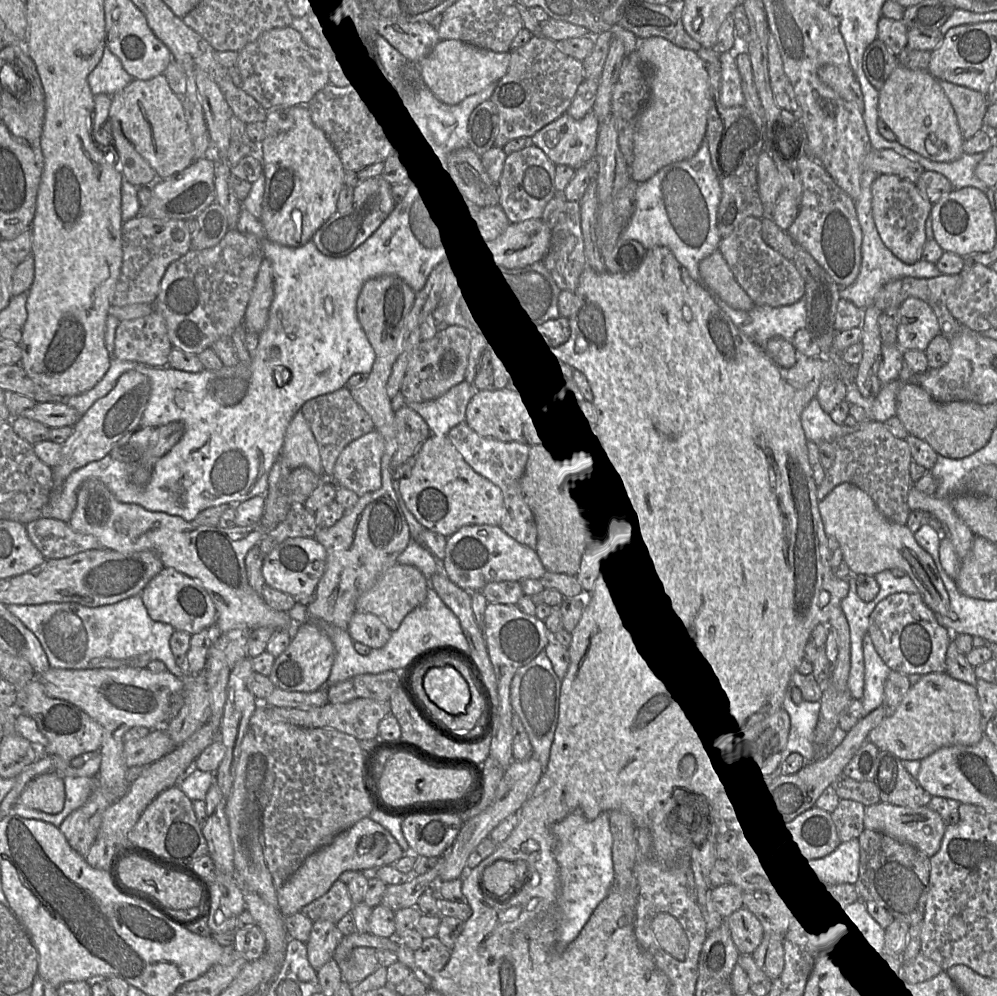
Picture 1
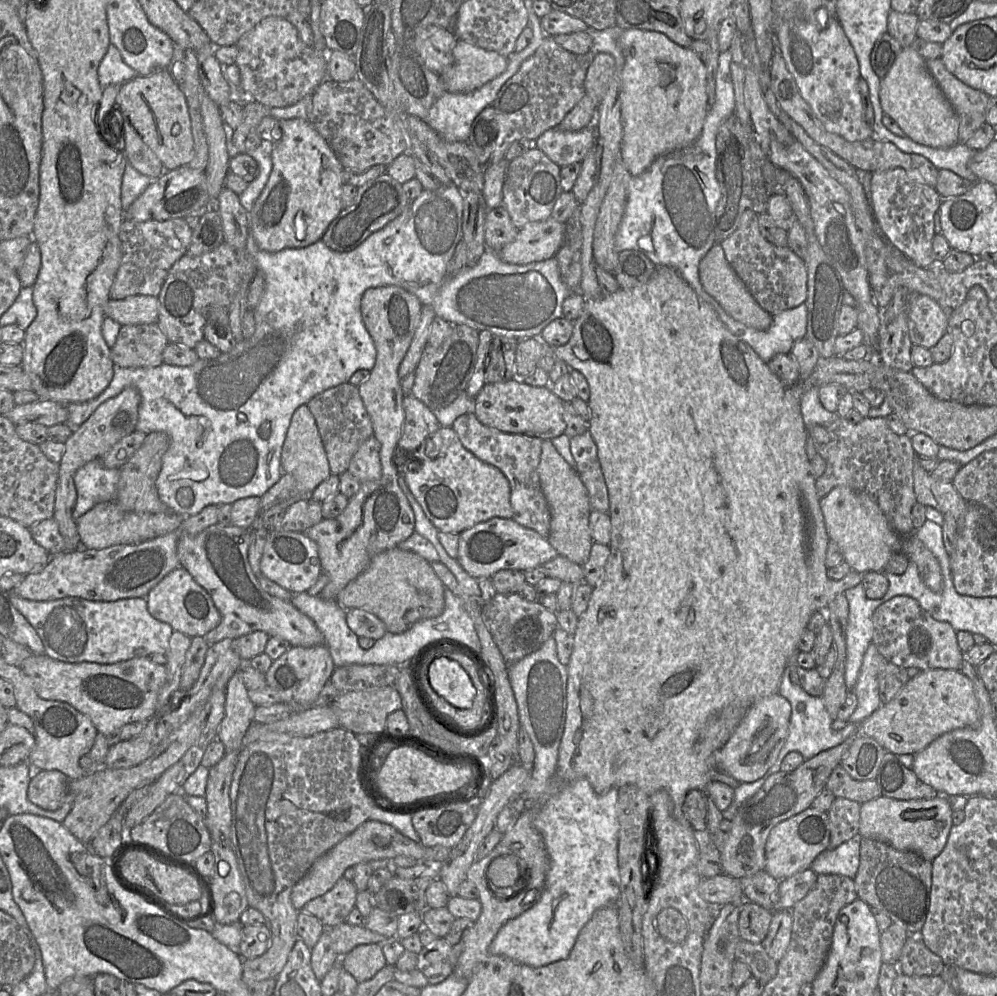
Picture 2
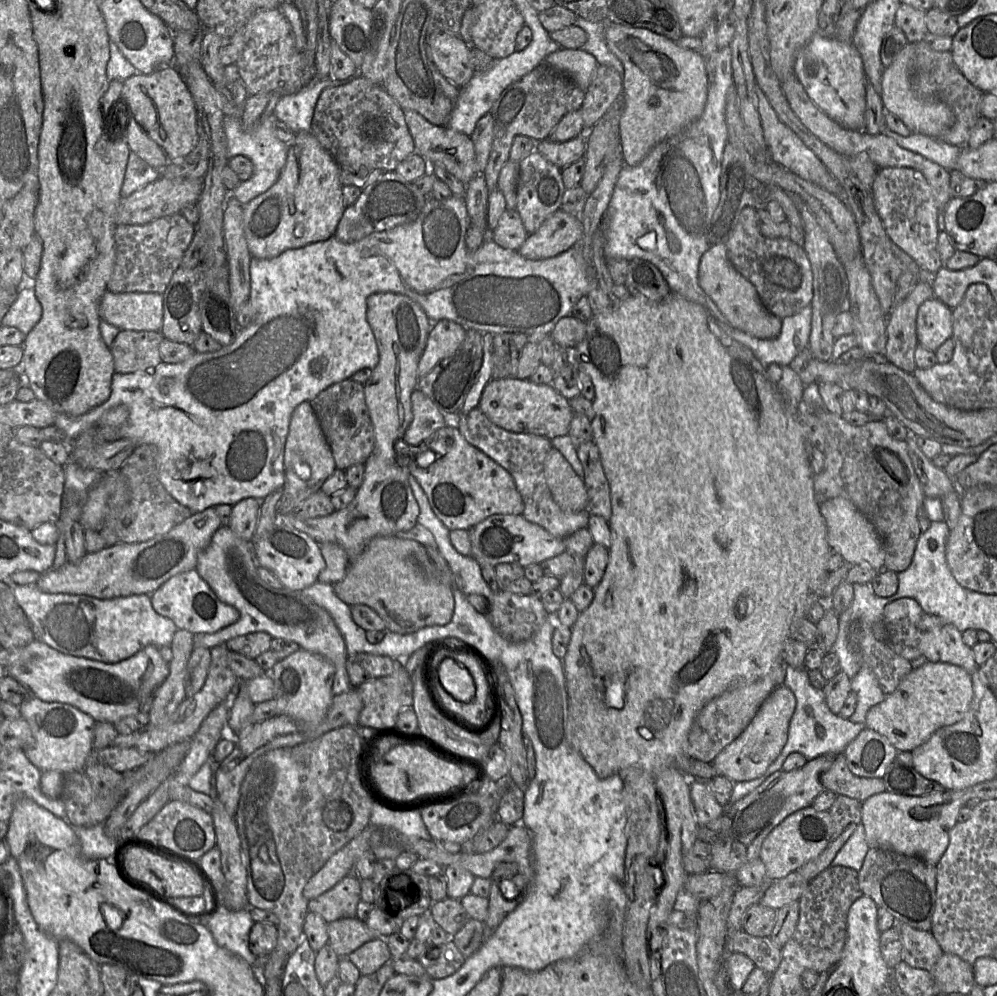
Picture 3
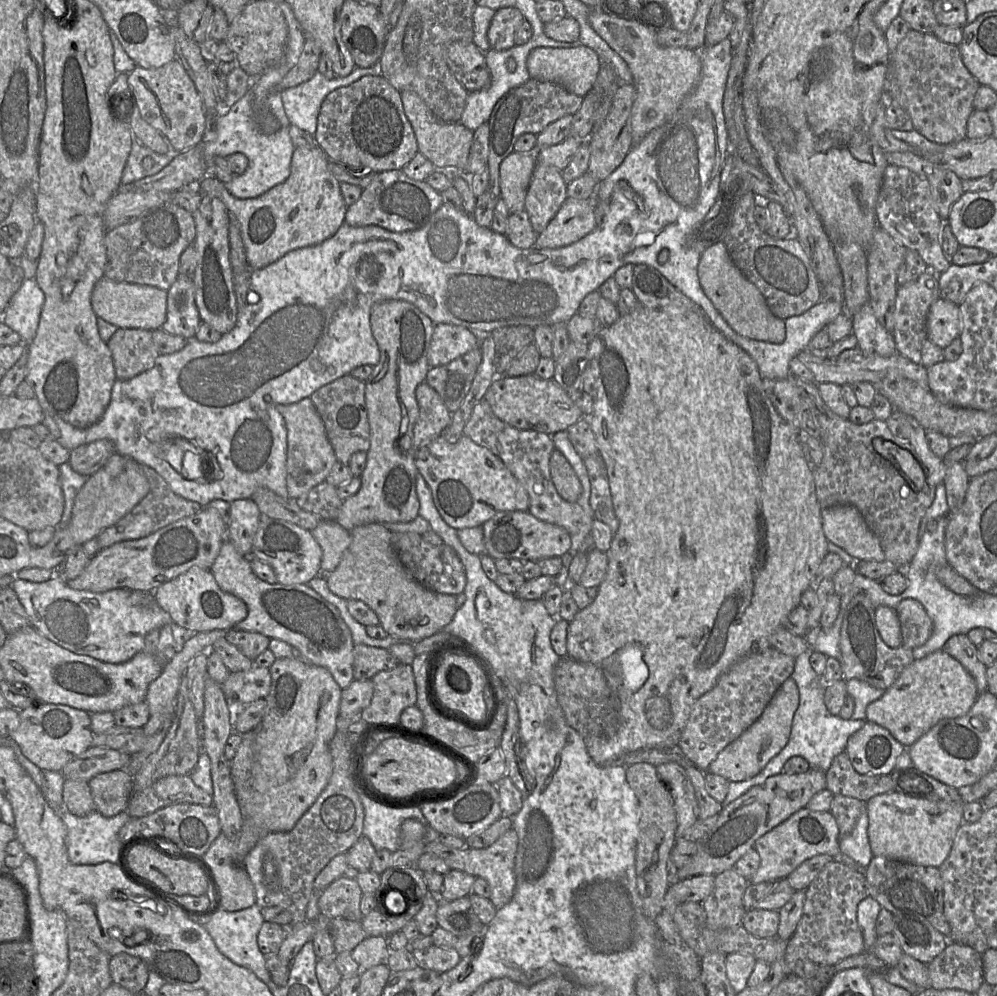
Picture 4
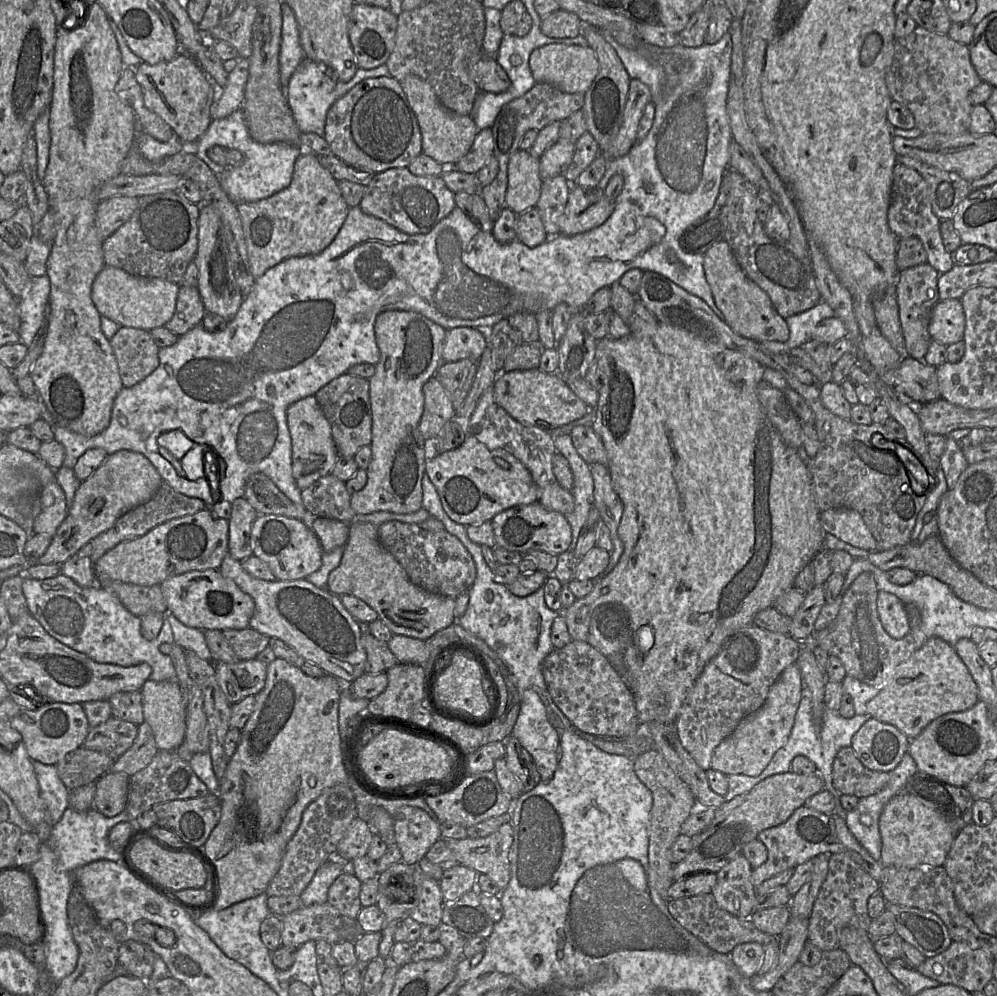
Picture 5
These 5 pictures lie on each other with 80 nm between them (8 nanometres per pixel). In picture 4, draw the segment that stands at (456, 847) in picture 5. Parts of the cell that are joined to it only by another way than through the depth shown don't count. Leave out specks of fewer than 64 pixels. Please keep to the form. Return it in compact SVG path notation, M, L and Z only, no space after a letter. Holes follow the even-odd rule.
M511 828L507 830L491 846L483 849L473 849L464 847L460 849L451 848L439 842L438 840L428 840L424 852L433 853L448 865L451 870L459 870L474 877L485 879L491 888L489 899L496 907L500 909L505 906L513 897L516 887L515 876L515 857L518 846L518 837L516 831Z

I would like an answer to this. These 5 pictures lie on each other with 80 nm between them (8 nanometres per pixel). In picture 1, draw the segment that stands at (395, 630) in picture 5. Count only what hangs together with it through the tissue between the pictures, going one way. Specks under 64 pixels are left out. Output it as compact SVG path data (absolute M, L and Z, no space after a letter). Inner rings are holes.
M397 563L389 568L372 588L358 598L356 610L377 615L391 631L395 631L407 614L425 601L429 587L429 580L419 569Z

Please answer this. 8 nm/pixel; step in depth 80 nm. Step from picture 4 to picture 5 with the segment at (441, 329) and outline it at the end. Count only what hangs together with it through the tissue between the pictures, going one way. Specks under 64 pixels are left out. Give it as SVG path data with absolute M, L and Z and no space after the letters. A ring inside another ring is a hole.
M457 327L446 329L442 345L443 362L454 362L462 359L477 361L489 344L487 331L474 327Z

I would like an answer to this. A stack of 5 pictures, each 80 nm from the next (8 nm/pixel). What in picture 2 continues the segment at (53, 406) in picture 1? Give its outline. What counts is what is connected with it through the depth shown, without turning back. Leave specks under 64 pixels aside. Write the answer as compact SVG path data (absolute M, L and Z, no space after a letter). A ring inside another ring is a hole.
M38 399L32 403L14 405L5 416L15 425L36 423L50 427L66 423L68 411L66 405Z

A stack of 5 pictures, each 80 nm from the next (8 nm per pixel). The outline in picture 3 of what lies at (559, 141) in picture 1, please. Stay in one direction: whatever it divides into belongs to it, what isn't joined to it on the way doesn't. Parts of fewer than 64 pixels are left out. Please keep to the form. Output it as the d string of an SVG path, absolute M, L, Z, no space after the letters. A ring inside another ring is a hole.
M579 135L564 142L556 142L546 138L538 141L534 150L563 169L585 155L586 135Z

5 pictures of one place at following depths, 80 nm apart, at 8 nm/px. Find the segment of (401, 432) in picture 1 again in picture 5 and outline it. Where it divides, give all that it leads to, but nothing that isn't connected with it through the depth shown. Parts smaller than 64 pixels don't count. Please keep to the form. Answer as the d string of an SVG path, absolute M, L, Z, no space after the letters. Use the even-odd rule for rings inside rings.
M433 376L423 386L424 410L418 430L425 440L436 437L456 409L440 381Z

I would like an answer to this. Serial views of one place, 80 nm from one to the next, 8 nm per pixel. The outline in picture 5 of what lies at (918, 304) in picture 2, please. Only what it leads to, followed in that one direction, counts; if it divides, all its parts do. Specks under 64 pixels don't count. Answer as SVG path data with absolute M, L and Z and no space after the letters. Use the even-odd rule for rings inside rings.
M961 299L939 300L931 313L929 334L933 341L948 346L963 340L965 322Z

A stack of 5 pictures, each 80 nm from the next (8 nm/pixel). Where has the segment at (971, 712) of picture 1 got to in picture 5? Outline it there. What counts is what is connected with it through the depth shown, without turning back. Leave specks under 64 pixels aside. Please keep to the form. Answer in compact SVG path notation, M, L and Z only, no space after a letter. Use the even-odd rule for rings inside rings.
M931 637L899 665L891 680L880 689L874 698L867 702L866 712L872 718L895 726L909 740L912 740L936 718L951 712L965 711L977 701L977 685L954 647L939 637Z

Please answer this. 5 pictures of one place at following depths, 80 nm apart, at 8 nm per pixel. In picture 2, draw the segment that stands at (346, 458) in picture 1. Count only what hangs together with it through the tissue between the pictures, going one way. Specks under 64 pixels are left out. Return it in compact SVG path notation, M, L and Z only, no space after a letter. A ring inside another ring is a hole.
M373 435L353 455L347 471L360 483L377 481L382 476L381 445Z

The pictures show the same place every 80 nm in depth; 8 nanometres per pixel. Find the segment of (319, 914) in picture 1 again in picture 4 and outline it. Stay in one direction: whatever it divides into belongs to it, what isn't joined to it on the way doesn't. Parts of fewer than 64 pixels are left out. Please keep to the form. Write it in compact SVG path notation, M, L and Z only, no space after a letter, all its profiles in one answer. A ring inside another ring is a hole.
M342 876L320 894L320 915L328 919L346 918L361 921L360 900L363 893L355 878Z

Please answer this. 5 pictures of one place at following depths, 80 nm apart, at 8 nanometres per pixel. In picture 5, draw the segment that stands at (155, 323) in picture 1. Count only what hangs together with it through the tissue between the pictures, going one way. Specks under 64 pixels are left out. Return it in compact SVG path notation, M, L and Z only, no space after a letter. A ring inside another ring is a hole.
M120 327L109 340L124 387L132 387L159 366L159 348L150 331Z

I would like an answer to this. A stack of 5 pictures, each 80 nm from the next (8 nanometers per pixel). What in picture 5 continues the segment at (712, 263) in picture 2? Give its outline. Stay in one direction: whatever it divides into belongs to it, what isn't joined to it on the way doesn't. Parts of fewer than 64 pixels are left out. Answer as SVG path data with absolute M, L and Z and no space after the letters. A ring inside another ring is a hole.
M722 240L704 254L703 269L716 307L734 333L757 342L784 342L789 337L786 320L780 316L769 296L750 280L736 261L728 243Z

